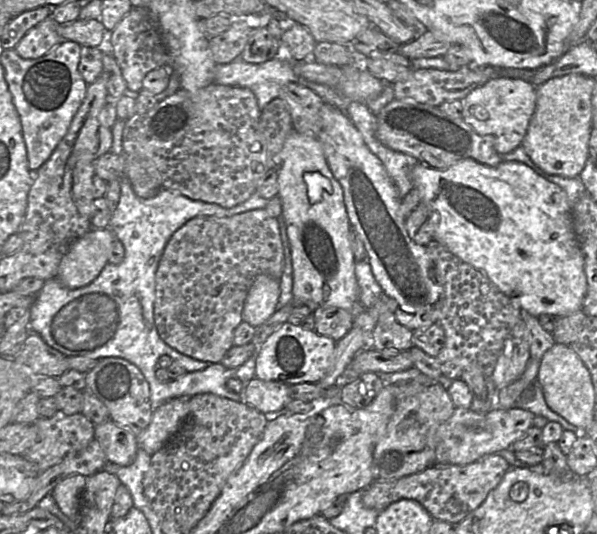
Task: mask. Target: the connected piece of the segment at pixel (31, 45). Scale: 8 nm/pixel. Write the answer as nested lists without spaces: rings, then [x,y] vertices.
[[[51,17],[38,23],[16,45],[16,53],[23,59],[37,59],[47,54],[65,40],[56,31],[58,25]]]

